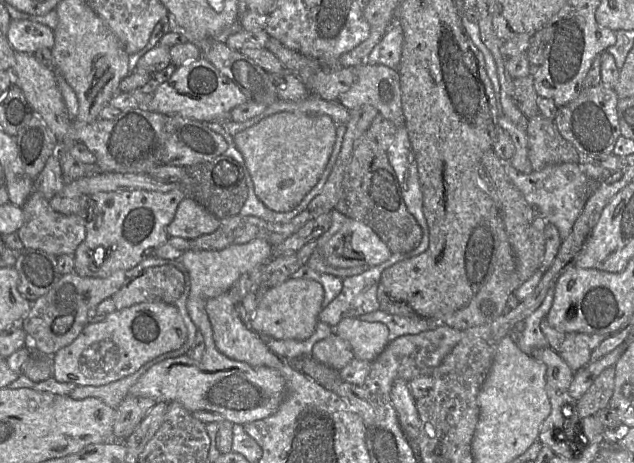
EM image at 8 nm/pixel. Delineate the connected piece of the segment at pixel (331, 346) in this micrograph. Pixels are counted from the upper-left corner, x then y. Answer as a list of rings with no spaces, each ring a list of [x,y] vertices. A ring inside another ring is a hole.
[[[335,332],[313,345],[312,357],[336,371],[340,371],[354,358],[350,344]]]

